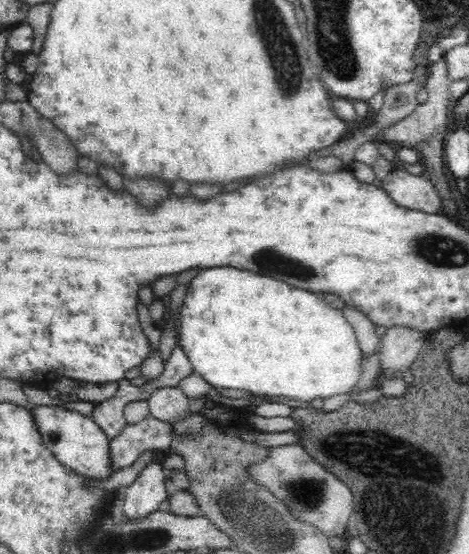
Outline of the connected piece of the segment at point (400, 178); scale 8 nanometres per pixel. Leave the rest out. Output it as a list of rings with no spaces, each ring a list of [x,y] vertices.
[[[394,167],[381,184],[391,200],[397,201],[399,205],[427,213],[443,213],[441,197],[433,183],[421,175],[407,174],[403,169]]]

